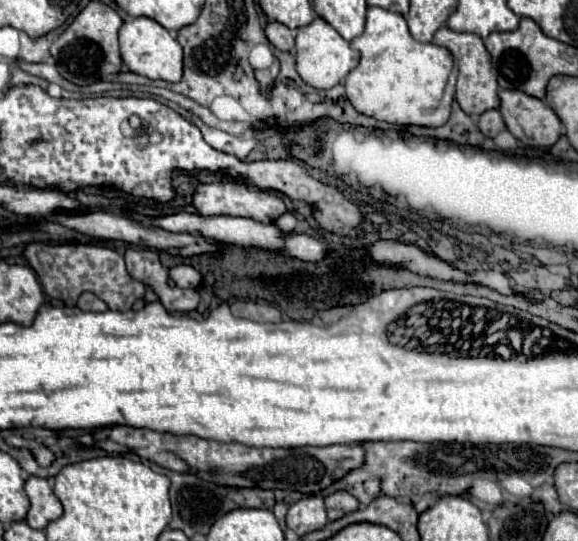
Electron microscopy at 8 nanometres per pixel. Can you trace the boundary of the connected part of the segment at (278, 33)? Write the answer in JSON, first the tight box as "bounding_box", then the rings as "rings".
{"bounding_box":[266,23,294,51],"rings":[[[268,23],[266,37],[280,51],[292,51],[294,49],[294,31],[282,23]]]}

